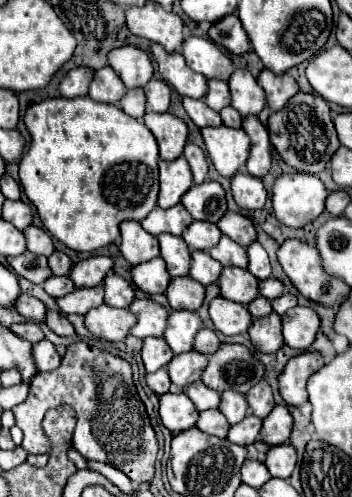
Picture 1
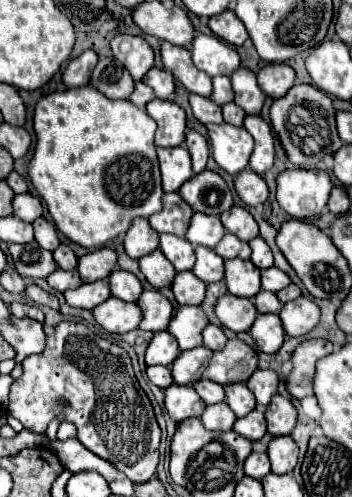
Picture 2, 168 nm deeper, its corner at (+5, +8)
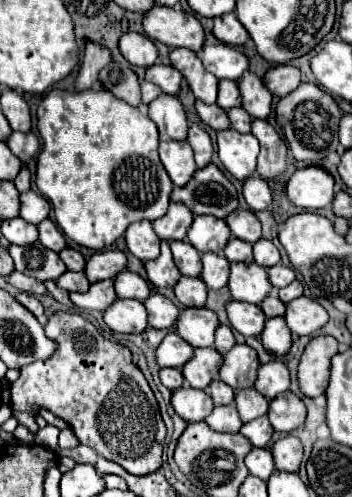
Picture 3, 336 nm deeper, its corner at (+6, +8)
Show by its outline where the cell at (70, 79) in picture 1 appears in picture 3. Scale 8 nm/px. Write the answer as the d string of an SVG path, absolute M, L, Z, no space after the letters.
M86 44L82 66L80 66L80 72L74 80L74 88L76 90L88 90L96 82L98 72L110 62L112 62L112 56L110 56L108 48L102 48L98 44Z

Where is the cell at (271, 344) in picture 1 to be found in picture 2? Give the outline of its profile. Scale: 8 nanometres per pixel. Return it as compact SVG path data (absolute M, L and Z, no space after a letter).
M259 314L249 334L261 352L275 354L285 340L285 330L281 326L281 318L277 314Z

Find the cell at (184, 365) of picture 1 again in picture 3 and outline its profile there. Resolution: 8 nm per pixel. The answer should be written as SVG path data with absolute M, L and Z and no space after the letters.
M214 348L194 350L194 356L182 366L184 380L192 388L206 388L212 382L212 378L218 374L222 360L224 360L222 354L218 354Z

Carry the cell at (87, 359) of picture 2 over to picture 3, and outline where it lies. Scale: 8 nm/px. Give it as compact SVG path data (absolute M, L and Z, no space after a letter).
M56 312L48 320L46 336L54 340L58 348L50 358L36 360L20 368L20 378L14 384L10 384L12 408L28 412L32 416L38 414L32 412L32 408L46 408L54 416L70 424L80 444L94 448L100 456L120 464L126 472L134 476L146 476L156 472L162 466L162 444L166 436L166 426L162 422L156 398L144 374L132 362L130 350L126 346L120 346L118 342L106 340L86 318L68 312Z

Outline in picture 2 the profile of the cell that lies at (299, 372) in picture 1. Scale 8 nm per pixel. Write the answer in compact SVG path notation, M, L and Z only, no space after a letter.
M303 340L293 352L293 370L287 376L287 390L295 398L305 398L313 394L313 376L315 362L333 352L333 344L329 340Z

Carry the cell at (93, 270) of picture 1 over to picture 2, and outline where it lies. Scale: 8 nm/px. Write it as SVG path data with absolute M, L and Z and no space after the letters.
M99 248L79 258L79 274L83 282L95 282L99 278L107 278L117 266L117 252L111 248Z

